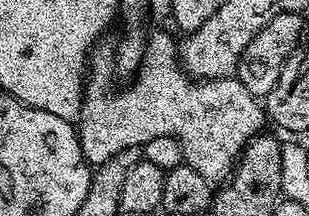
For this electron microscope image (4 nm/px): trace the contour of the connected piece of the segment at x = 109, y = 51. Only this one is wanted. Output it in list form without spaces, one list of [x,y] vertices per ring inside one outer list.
[[[163,30],[148,33],[143,48],[143,59],[138,70],[135,71],[131,82],[124,90],[115,90],[111,77],[116,77],[115,46],[96,45],[91,51],[89,69],[85,75],[83,87],[83,103],[77,119],[77,133],[83,159],[92,167],[99,166],[109,156],[117,156],[121,148],[130,146],[142,147],[149,140],[157,136],[169,136],[179,142],[183,149],[185,165],[193,168],[193,172],[201,172],[205,180],[212,184],[222,184],[231,177],[236,162],[251,139],[264,129],[265,110],[260,99],[254,98],[239,79],[234,76],[226,78],[208,78],[193,80],[191,75],[183,69],[177,57],[176,39],[171,39]]]

